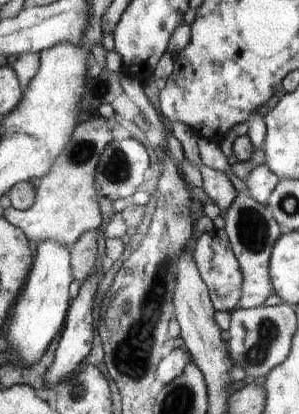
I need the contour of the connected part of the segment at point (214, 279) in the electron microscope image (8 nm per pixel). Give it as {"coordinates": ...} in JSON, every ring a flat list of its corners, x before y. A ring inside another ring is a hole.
{"coordinates":[[212,228,209,231,198,233,196,241,195,265,199,269,199,275,206,282,207,288,211,291,212,304,215,304,216,310,224,310,230,313,238,308,241,299,243,274,239,262,234,256,228,235,225,229]]}

